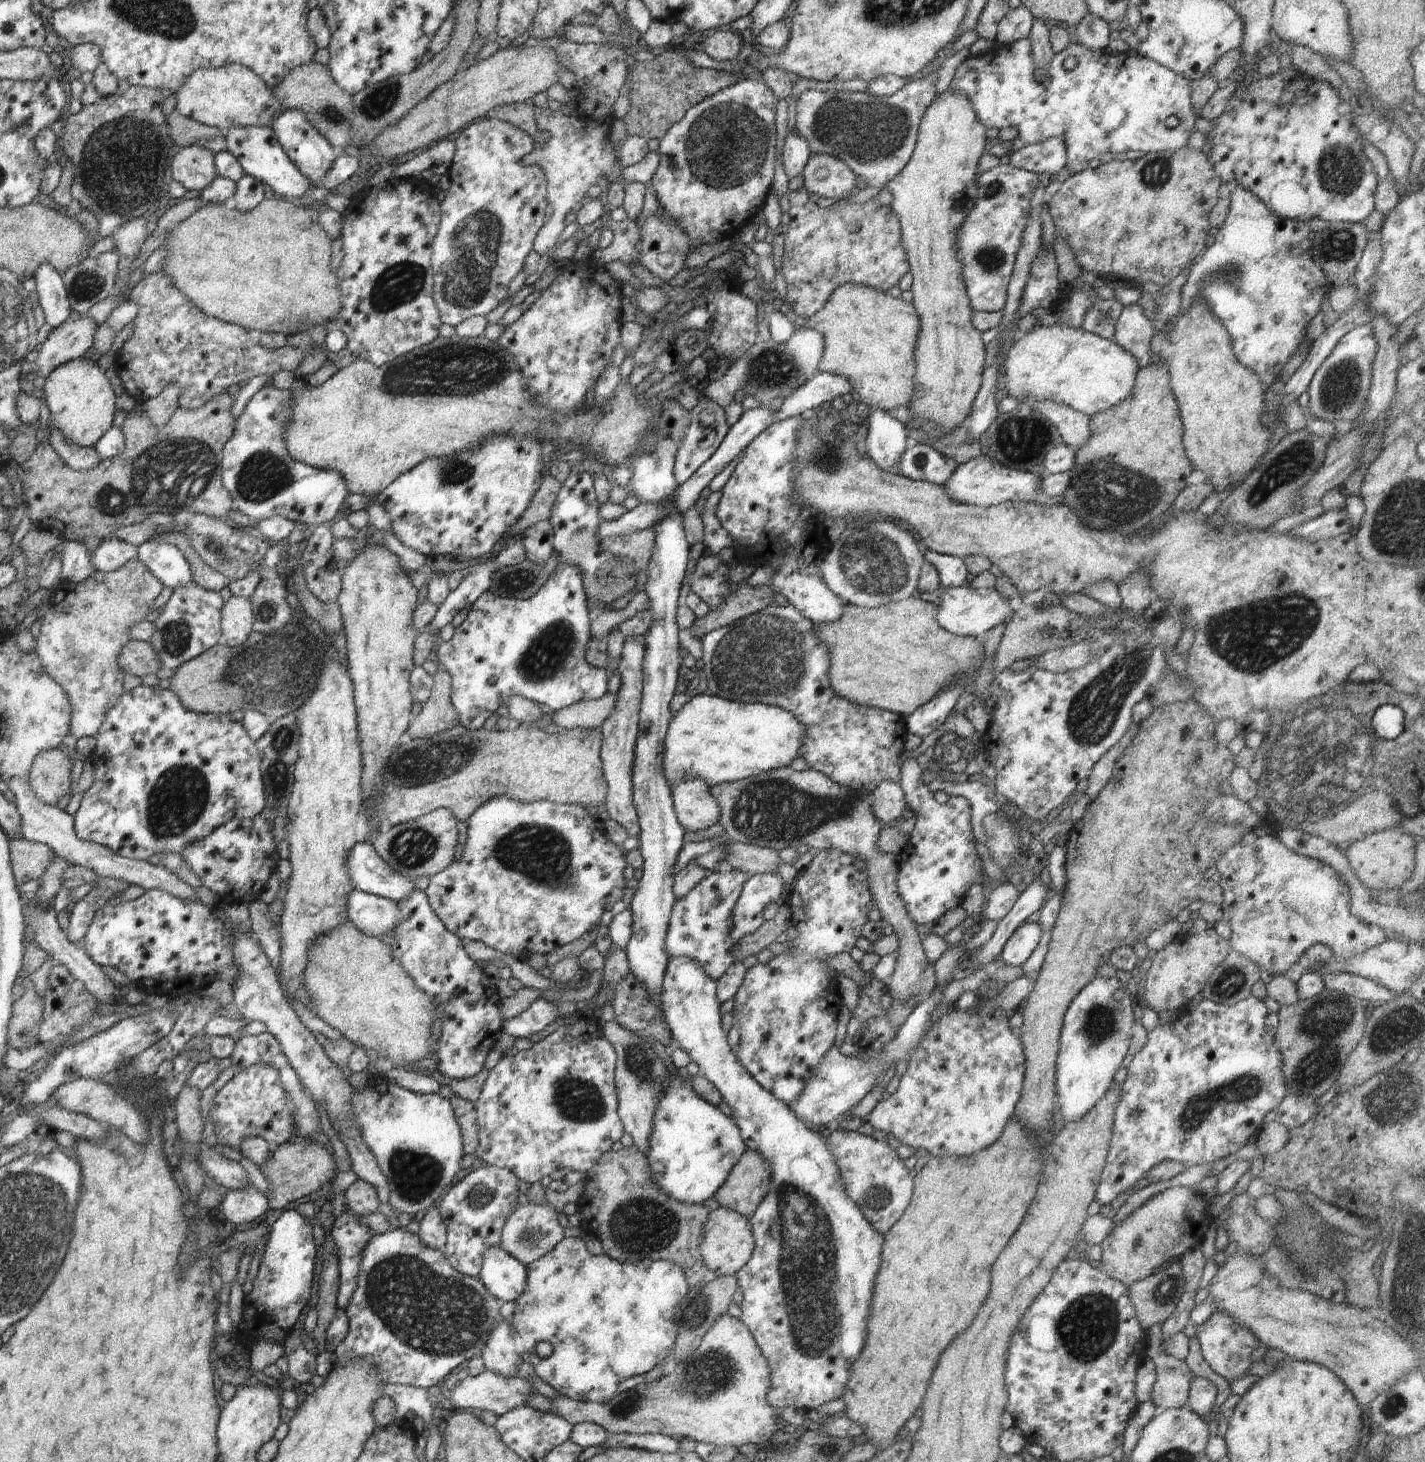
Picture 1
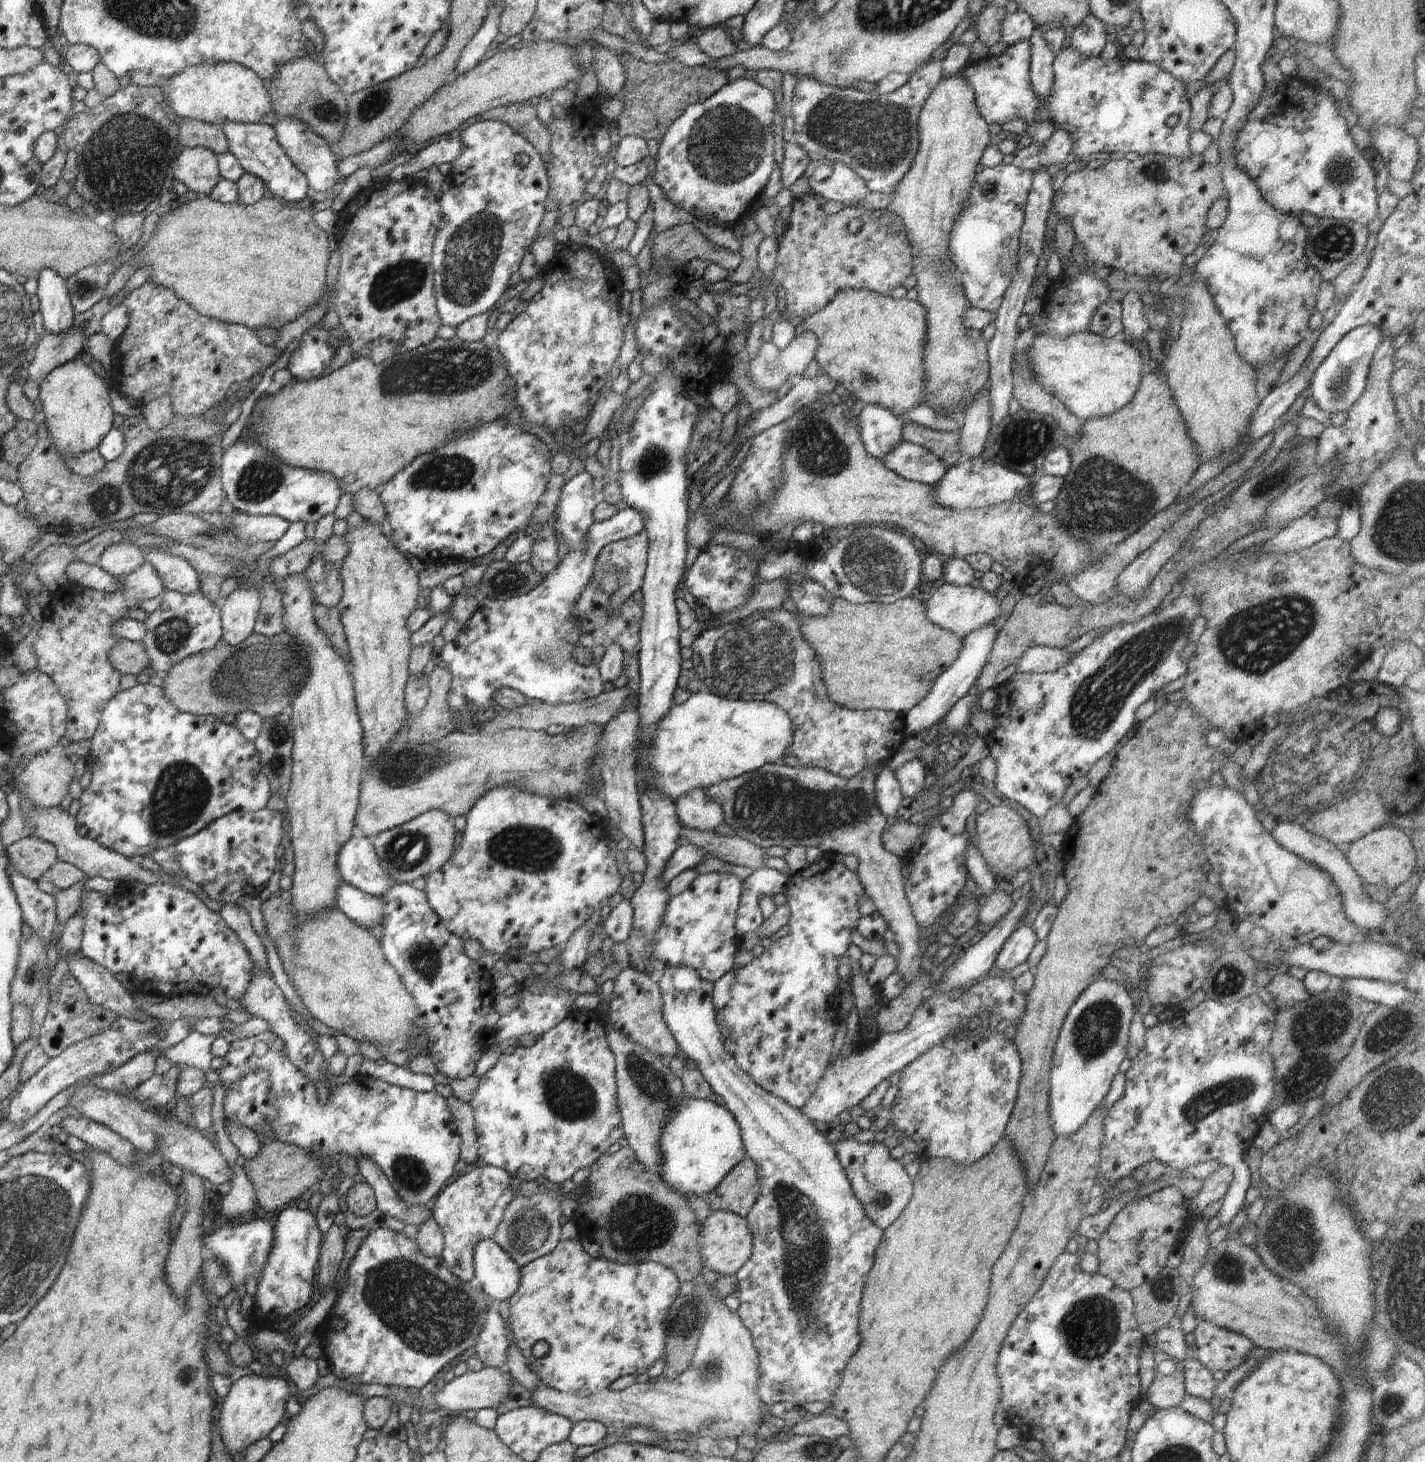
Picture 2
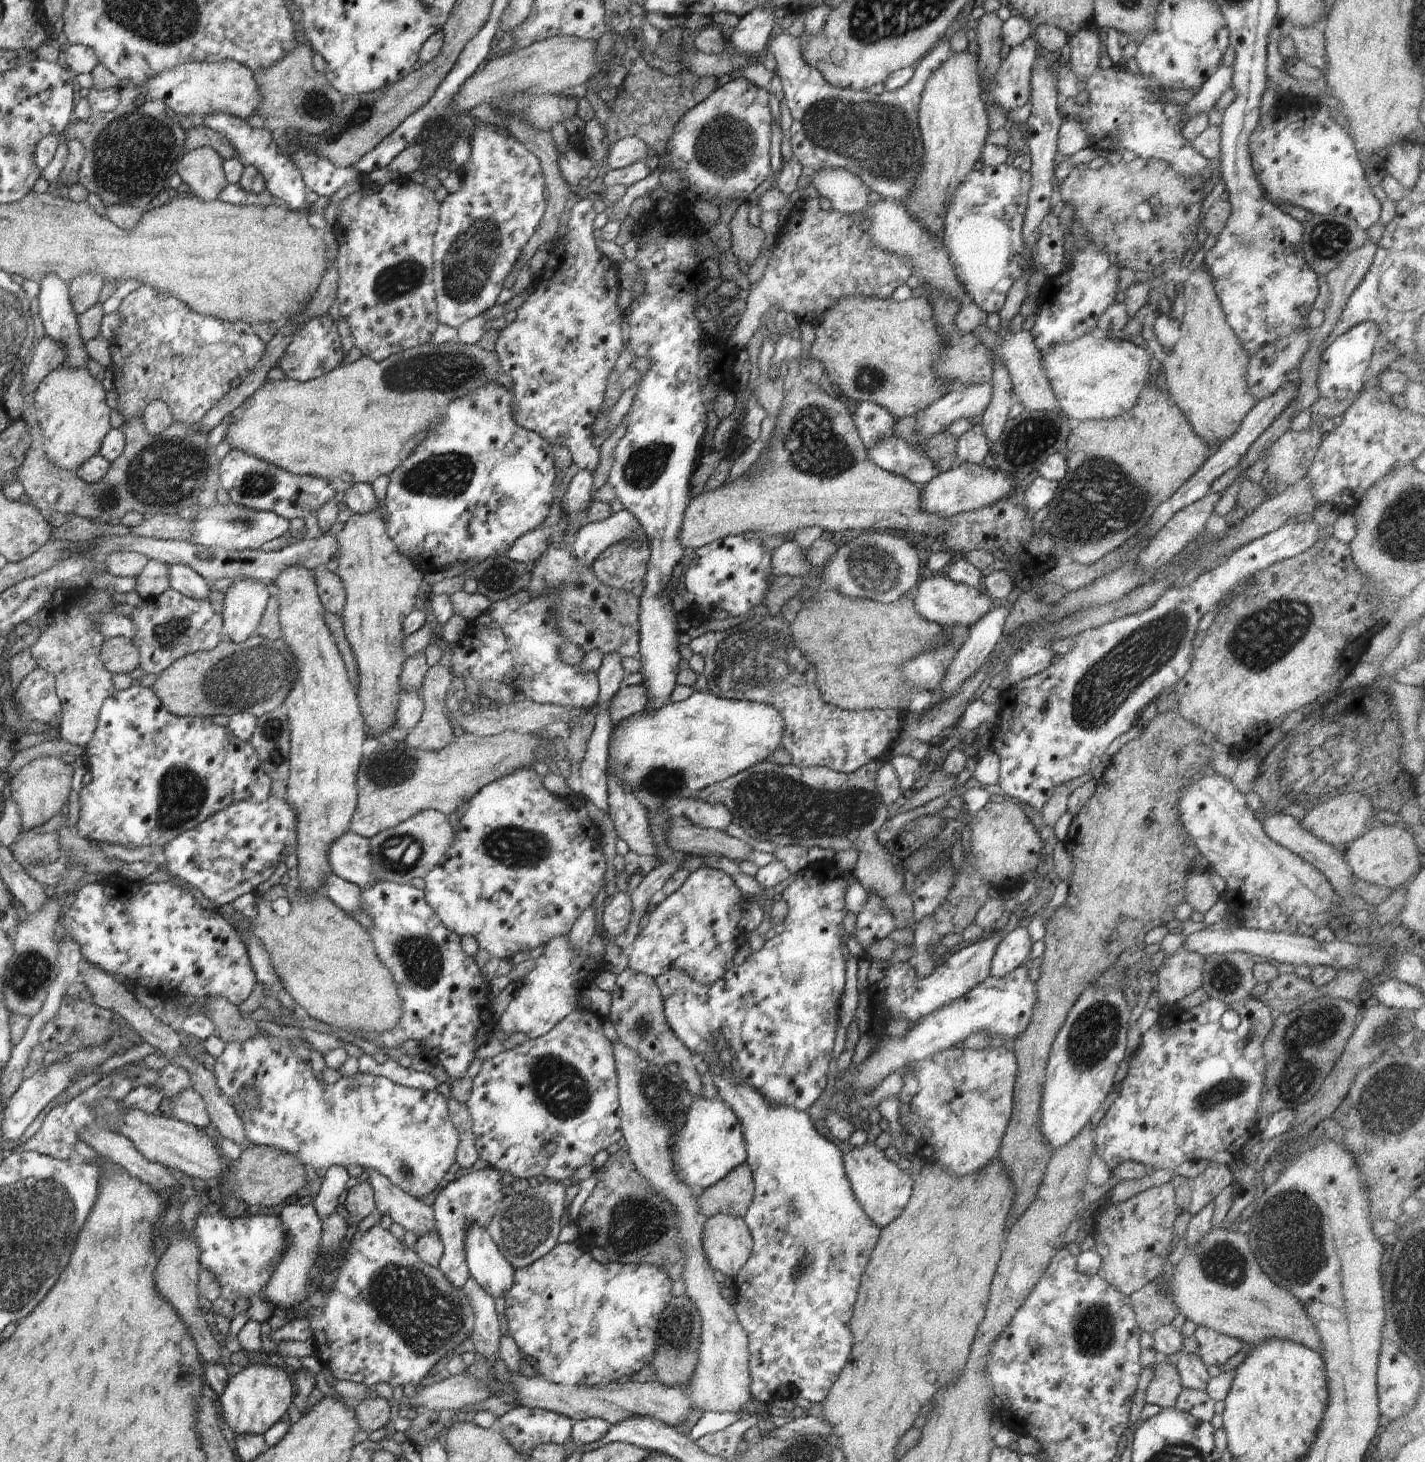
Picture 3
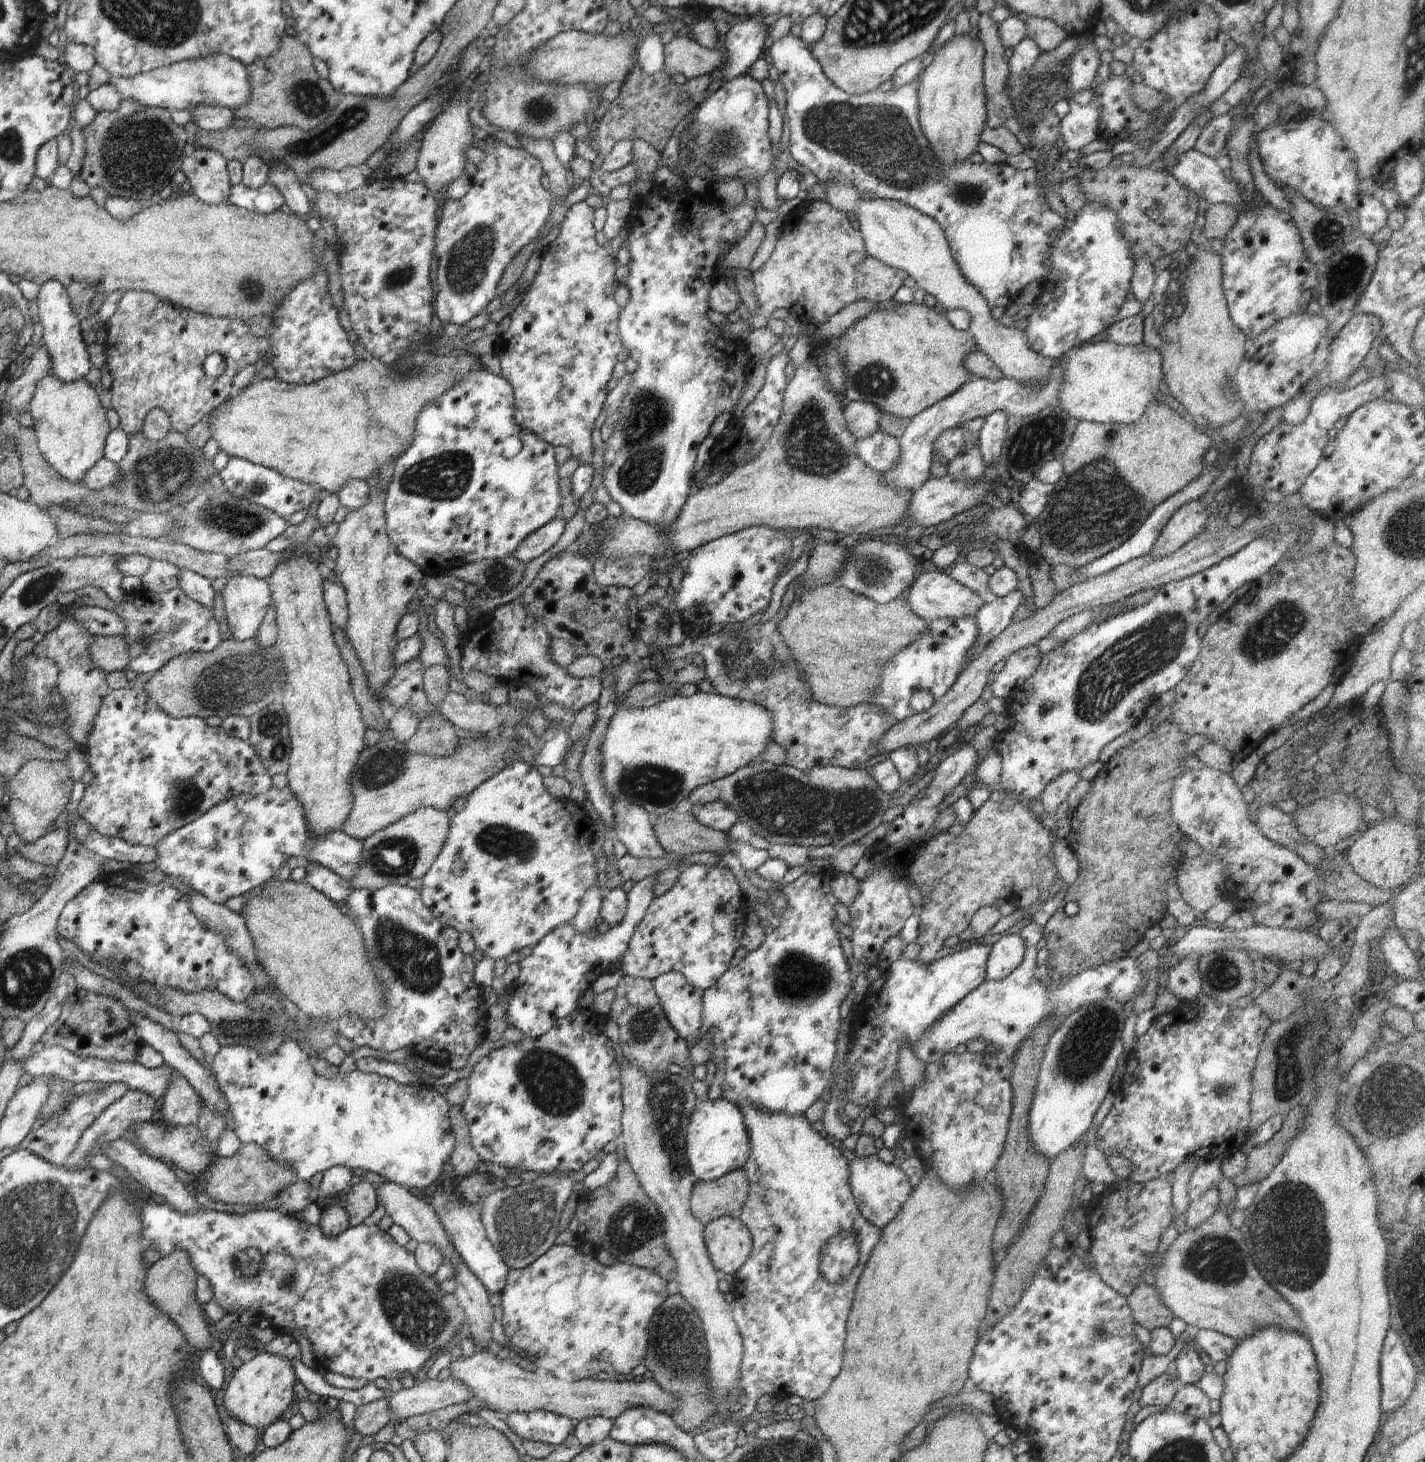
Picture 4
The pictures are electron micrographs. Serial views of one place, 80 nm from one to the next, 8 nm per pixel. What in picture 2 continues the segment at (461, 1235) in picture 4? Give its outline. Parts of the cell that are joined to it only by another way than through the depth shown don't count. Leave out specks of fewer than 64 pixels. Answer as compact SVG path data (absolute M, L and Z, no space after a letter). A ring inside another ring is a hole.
M484 1238L474 1248L475 1283L495 1303L514 1296L520 1286L520 1268L493 1239Z

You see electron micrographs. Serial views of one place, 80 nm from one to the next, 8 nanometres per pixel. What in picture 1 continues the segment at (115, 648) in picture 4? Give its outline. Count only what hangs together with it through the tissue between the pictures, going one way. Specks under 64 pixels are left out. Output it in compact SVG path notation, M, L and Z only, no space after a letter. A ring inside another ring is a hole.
M130 640L118 657L118 664L125 674L142 678L156 674L161 668L161 660L149 641Z

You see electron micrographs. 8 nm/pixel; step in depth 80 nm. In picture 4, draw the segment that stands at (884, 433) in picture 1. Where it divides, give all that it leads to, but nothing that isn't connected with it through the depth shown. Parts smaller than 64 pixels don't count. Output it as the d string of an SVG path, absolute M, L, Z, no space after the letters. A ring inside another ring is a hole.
M844 401L843 415L850 432L857 439L865 439L881 430L879 423L883 413L875 404L864 401Z

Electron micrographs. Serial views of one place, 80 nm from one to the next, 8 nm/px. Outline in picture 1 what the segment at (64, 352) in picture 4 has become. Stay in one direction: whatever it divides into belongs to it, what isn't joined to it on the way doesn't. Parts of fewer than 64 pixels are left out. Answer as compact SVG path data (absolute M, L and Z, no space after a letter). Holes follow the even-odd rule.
M42 263L33 274L40 308L44 311L45 322L53 329L73 317L69 305L63 276L48 263Z

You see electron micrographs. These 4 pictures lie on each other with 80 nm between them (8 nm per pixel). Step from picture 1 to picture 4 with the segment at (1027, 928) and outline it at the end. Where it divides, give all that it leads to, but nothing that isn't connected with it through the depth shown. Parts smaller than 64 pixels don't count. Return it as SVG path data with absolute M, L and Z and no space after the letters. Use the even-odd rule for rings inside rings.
M1018 933L1003 934L1000 940L990 946L986 961L986 980L1001 981L1014 972L1025 957L1025 940Z

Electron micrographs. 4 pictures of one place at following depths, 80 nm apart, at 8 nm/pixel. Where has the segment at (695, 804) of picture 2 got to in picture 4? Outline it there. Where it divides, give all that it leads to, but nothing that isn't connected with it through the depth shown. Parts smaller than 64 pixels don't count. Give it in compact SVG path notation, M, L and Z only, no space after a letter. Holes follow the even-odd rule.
M722 801L693 806L689 812L700 824L725 833L728 833L730 828L738 822L735 810Z

